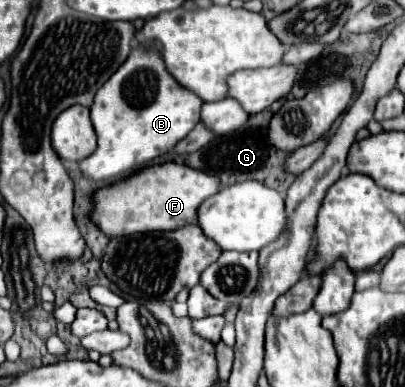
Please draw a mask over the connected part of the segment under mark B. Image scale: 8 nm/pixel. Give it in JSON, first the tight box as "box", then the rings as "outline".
{"box":[78,47,202,181],"outline":[[[134,47],[128,59],[124,61],[124,65],[120,65],[120,69],[102,85],[102,89],[94,97],[94,103],[90,107],[90,117],[92,117],[94,131],[98,135],[98,147],[90,157],[78,163],[80,173],[94,181],[106,181],[130,173],[134,165],[142,167],[150,163],[152,159],[164,155],[170,147],[174,147],[182,137],[186,137],[196,127],[200,105],[202,101],[194,93],[188,93],[188,89],[180,87],[170,77],[156,49],[146,51],[142,47]]]}

